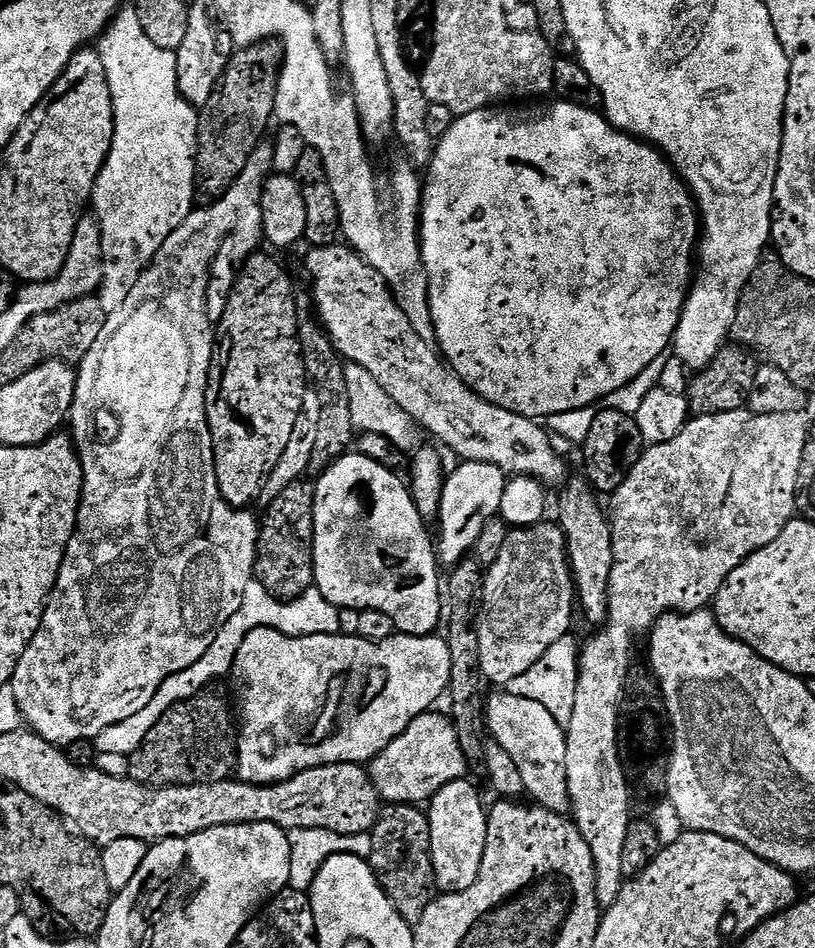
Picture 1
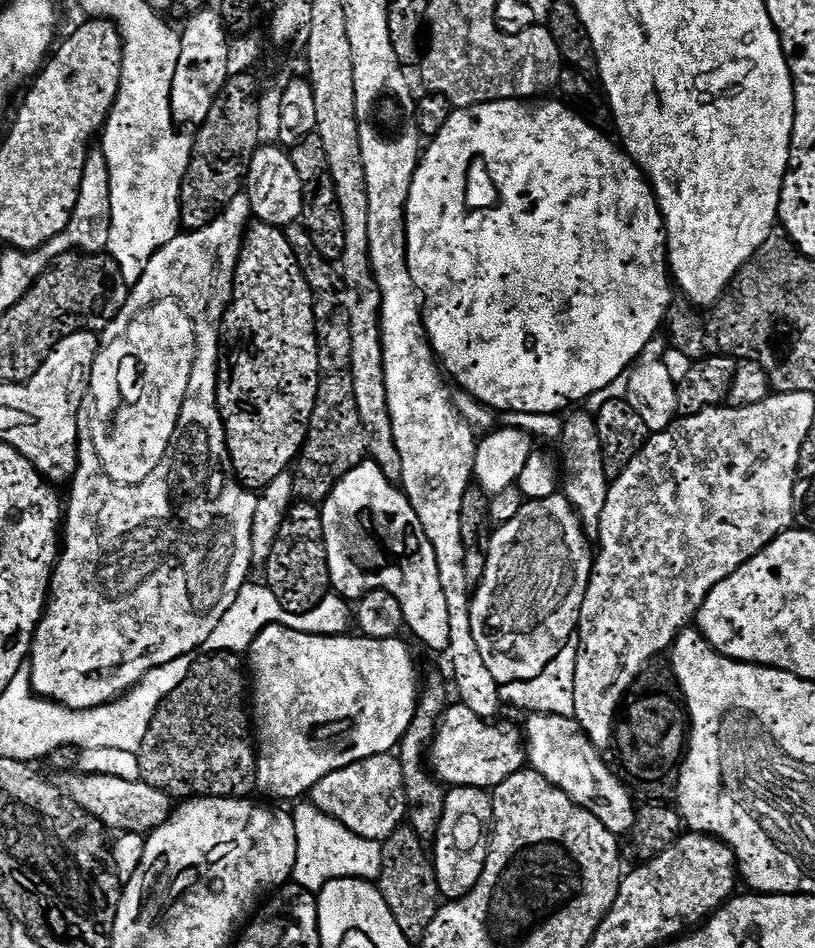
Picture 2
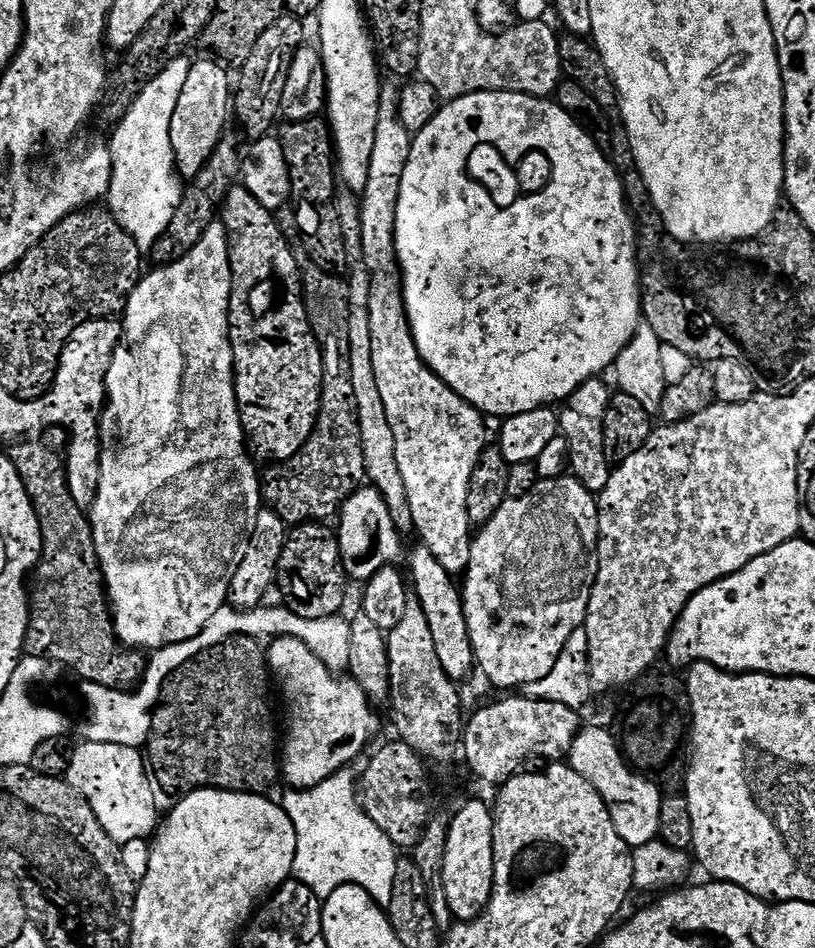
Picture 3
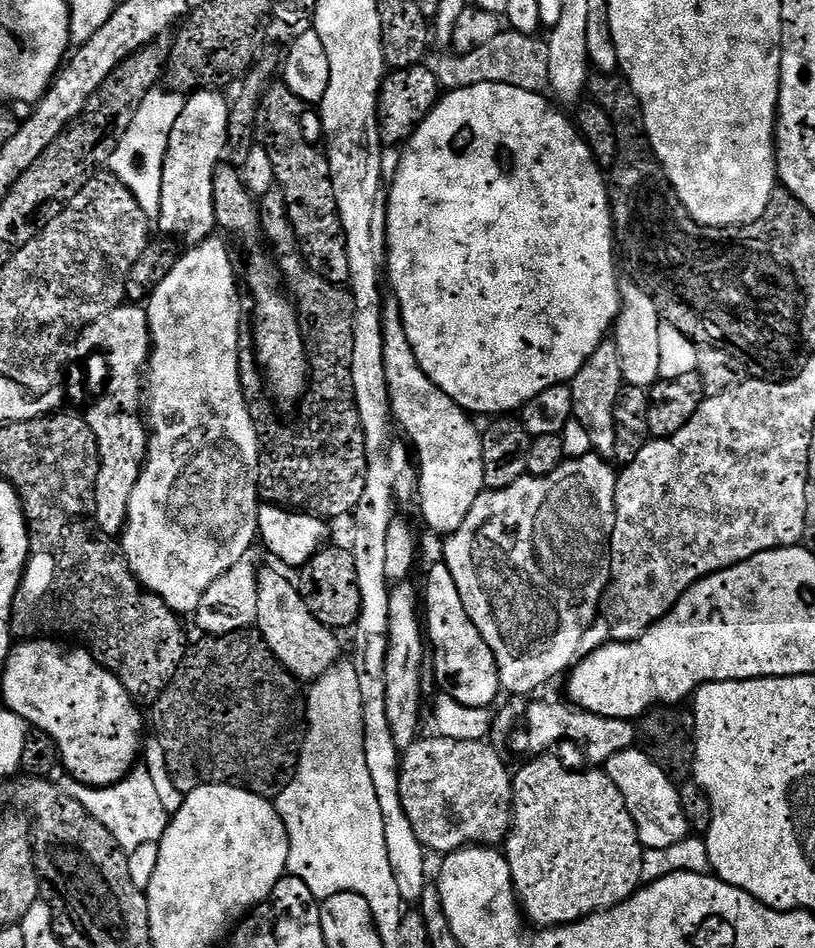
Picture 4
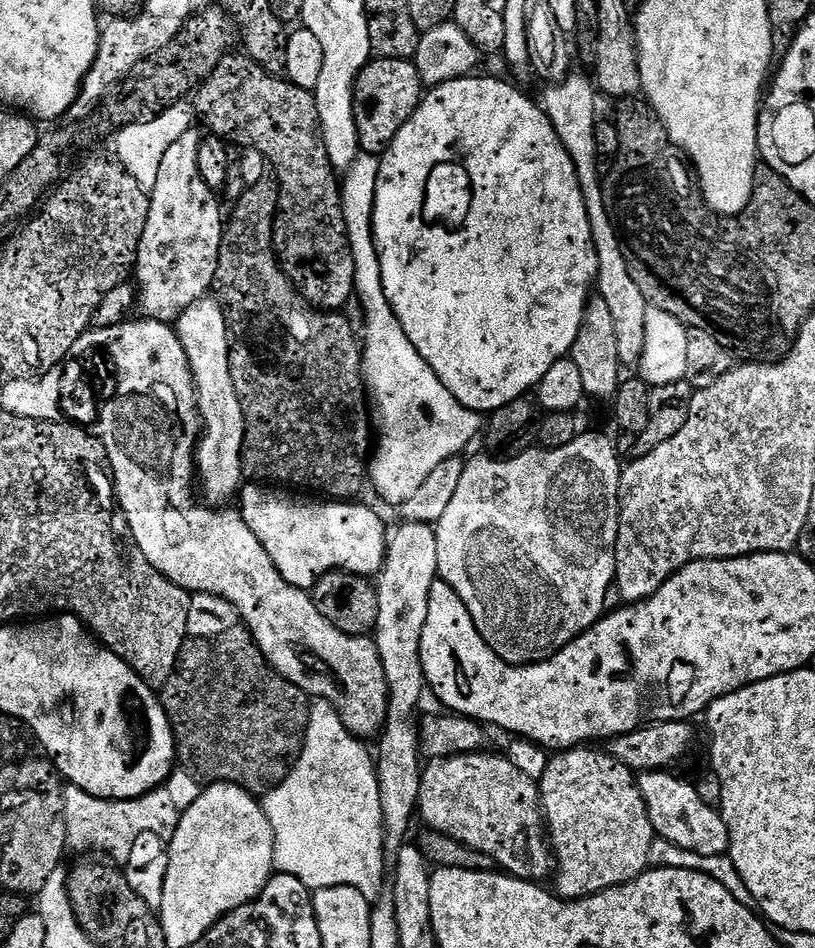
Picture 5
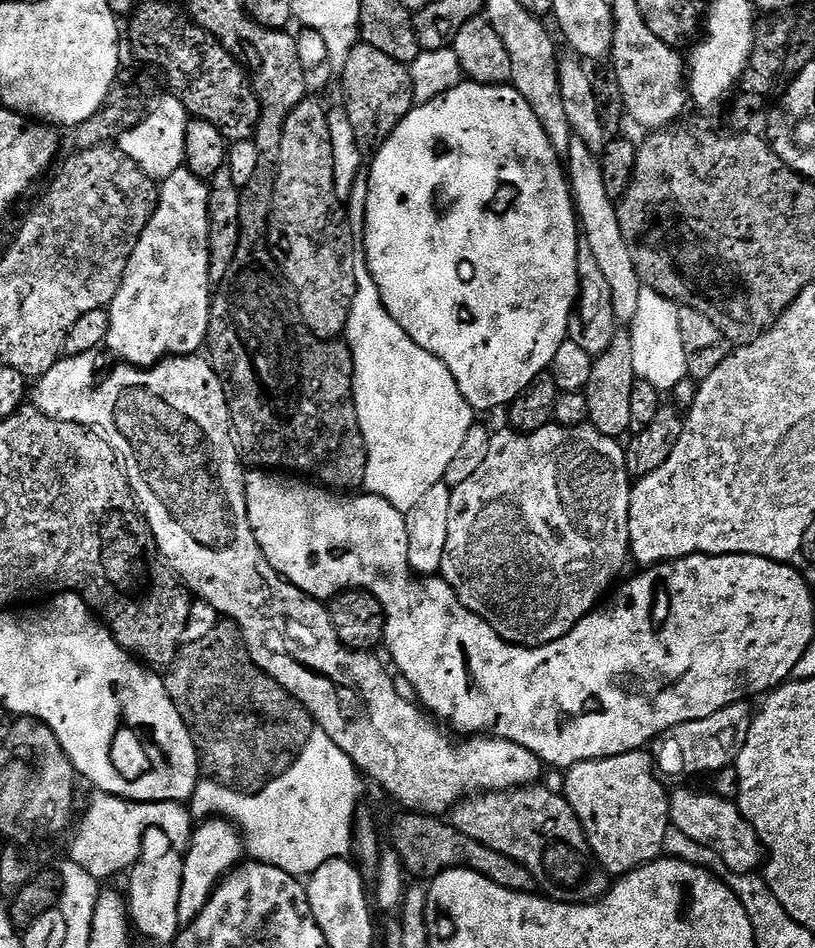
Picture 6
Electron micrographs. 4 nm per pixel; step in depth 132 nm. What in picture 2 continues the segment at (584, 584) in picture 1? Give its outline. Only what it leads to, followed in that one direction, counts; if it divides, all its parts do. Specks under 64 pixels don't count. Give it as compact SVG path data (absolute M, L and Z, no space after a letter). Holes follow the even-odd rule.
M576 410L572 414L573 416L565 422L564 429L560 432L560 460L564 463L562 495L568 499L570 506L576 511L580 525L584 528L585 536L596 538L600 535L602 510L606 510L610 481L604 472L602 442L598 438L595 415L584 410Z

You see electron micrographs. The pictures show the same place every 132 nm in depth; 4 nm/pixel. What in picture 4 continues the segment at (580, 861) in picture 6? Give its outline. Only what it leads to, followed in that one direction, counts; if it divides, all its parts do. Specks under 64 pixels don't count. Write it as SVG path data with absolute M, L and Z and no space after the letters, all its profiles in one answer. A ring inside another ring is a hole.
M437 734L417 738L413 744L402 752L400 758L400 798L402 800L402 810L406 812L406 818L409 819L410 826L413 827L414 834L418 836L418 842L424 845L429 853L440 852L439 854L447 854L449 852L457 852L465 846L496 846L507 837L509 827L512 823L512 777L513 773L508 772L508 768L504 765L505 757L501 753L496 752L491 744L483 740L460 742L451 738L442 737Z

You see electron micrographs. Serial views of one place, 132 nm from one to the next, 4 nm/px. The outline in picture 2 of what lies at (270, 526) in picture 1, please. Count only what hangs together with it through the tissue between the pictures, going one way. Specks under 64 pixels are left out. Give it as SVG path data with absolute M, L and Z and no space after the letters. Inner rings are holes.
M293 503L284 515L274 550L266 565L266 585L278 598L278 602L289 613L312 612L322 598L330 595L332 579L328 565L328 544L324 540L321 509L314 504Z

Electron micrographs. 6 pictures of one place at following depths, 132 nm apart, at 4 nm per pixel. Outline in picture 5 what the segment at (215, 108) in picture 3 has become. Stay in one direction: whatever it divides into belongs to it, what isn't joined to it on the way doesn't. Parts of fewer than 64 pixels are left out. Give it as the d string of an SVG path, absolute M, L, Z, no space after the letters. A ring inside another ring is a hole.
M201 133L182 134L162 158L158 182L150 190L146 230L136 251L134 265L138 308L147 319L172 324L190 305L213 291L218 270L218 254L224 237L225 217L220 217L217 193L198 174L198 146Z

